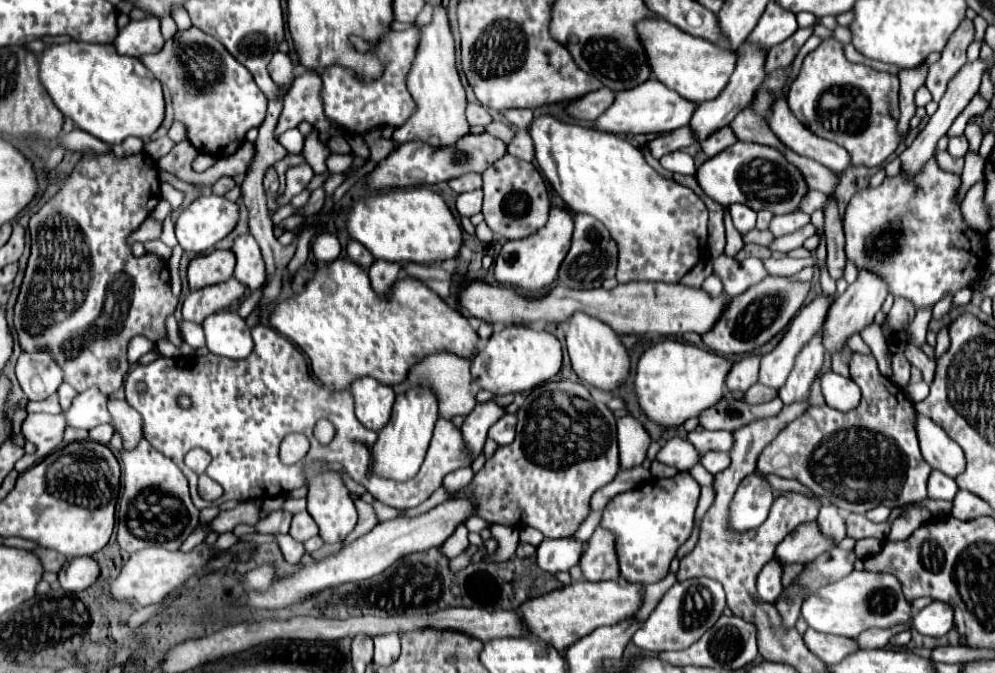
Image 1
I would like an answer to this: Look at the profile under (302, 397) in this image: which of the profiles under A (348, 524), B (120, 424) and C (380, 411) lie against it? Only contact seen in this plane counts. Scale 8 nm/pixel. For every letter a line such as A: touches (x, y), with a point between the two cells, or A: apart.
A: touches (307, 467)
B: touches (137, 412)
C: touches (356, 416)

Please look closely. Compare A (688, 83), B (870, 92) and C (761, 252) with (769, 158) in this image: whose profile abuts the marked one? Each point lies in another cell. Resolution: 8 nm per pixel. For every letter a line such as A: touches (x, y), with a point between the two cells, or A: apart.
A: apart
B: apart
C: apart

